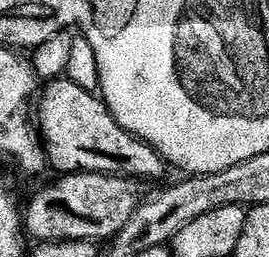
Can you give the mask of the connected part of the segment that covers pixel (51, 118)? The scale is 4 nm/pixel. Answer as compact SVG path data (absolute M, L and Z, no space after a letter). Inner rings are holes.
M56 79L50 82L50 84L48 84L44 89L47 90L45 90L44 93L42 90L37 97L37 133L41 138L43 151L47 154L48 166L50 166L52 170L55 168L57 171L55 172L56 174L100 173L107 174L110 177L123 177L128 179L142 179L141 177L159 177L162 175L163 168L165 168L165 162L162 155L160 155L152 145L146 145L141 138L133 136L129 131L125 131L125 127L121 127L121 123L117 123L117 119L114 115L107 110L107 104L103 102L102 96L85 91L81 87L77 87L77 83L73 83L66 79Z

